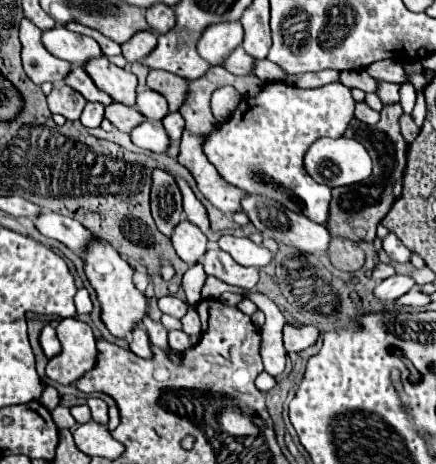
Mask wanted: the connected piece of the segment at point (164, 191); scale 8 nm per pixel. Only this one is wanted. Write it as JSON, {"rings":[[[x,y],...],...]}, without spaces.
{"rings":[[[154,169],[152,177],[152,217],[162,235],[170,237],[174,227],[184,219],[182,217],[182,195],[178,193],[178,185],[174,185],[174,177],[166,171]]]}

